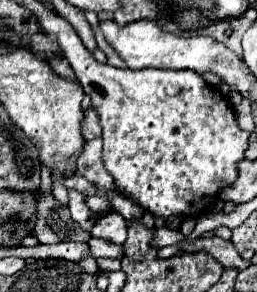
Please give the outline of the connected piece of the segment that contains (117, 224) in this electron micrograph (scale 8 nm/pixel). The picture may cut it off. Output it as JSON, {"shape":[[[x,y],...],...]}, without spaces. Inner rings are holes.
{"shape":[[[113,210],[95,222],[91,234],[95,238],[103,238],[103,240],[113,242],[113,244],[123,244],[127,238],[127,222],[119,212]]]}

